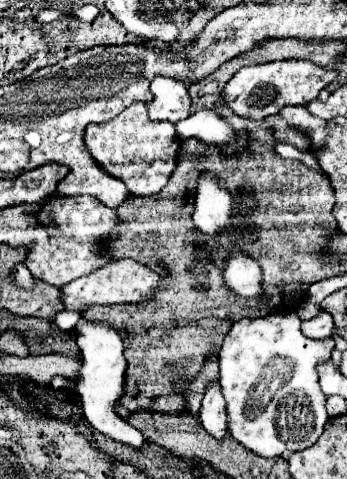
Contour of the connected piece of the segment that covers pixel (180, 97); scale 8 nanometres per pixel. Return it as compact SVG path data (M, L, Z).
M156 76L150 84L152 100L146 104L150 119L161 118L170 122L178 122L192 114L192 100L186 88L186 82Z

